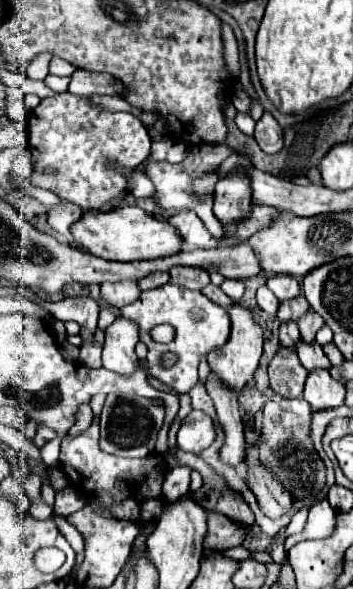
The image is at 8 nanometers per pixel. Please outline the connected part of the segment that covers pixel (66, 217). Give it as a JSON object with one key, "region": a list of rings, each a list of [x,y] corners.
{"region":[[[60,199],[62,203],[58,207],[50,207],[48,209],[48,225],[54,229],[54,237],[62,243],[74,243],[72,235],[68,235],[68,227],[78,221],[78,217],[84,213],[82,207],[78,207],[76,203],[72,201],[66,201],[66,199]]]}

